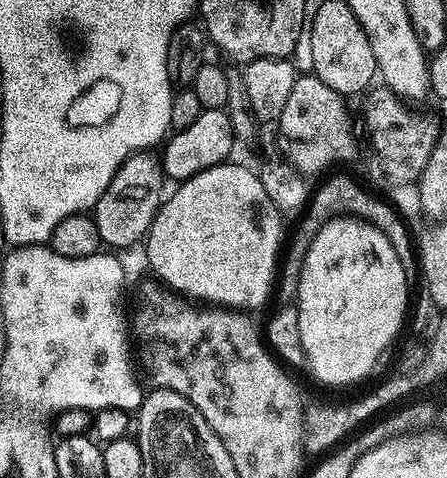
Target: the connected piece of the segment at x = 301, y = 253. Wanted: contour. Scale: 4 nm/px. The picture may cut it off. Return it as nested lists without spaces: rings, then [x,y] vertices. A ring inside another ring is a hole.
[[[327,176],[319,189],[313,190],[312,196],[301,214],[300,220],[297,222],[298,230],[294,234],[289,234],[288,244],[284,249],[284,256],[280,261],[280,276],[276,281],[276,293],[282,299],[294,299],[298,295],[298,284],[300,283],[300,271],[304,259],[308,255],[308,247],[312,243],[312,239],[320,231],[320,227],[324,223],[328,223],[334,217],[341,217],[343,214],[359,217],[362,221],[372,223],[380,231],[384,231],[384,235],[388,235],[388,243],[392,243],[392,247],[396,251],[396,255],[400,255],[400,267],[404,267],[404,275],[407,279],[414,279],[419,276],[419,254],[416,252],[416,241],[410,238],[410,229],[402,222],[402,217],[389,205],[386,201],[381,201],[378,197],[373,197],[370,193],[365,193],[356,182],[350,177],[330,177]]]

